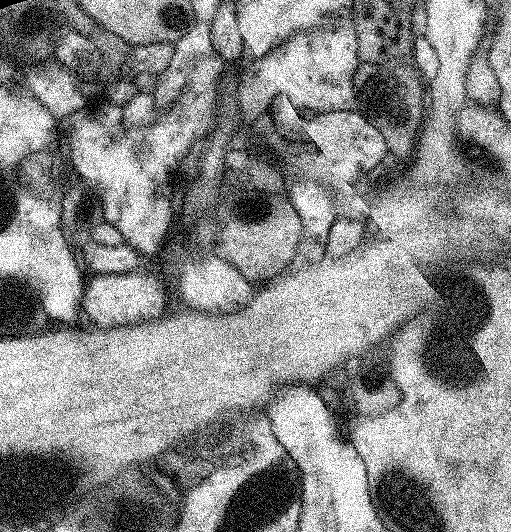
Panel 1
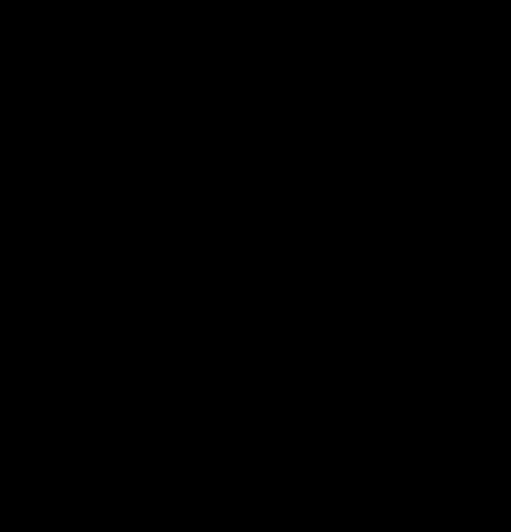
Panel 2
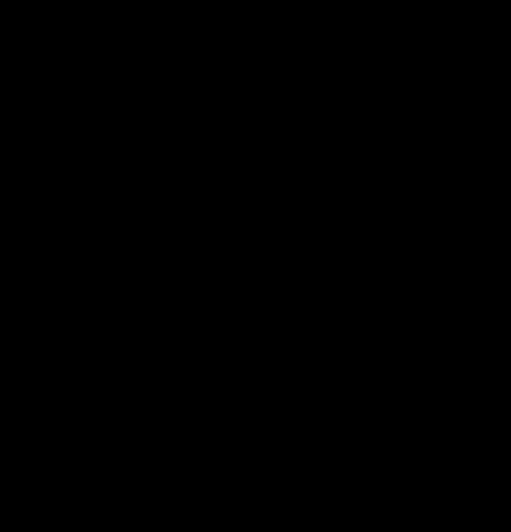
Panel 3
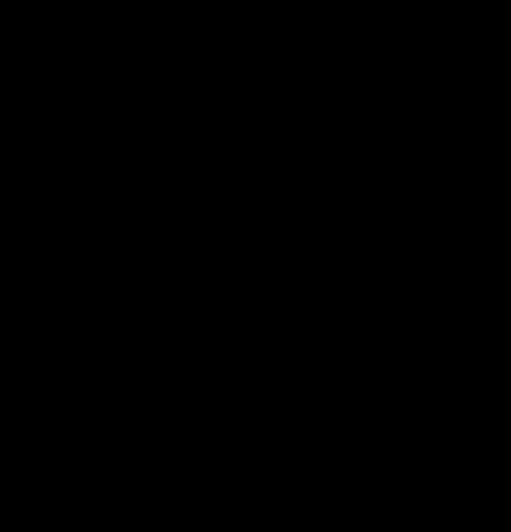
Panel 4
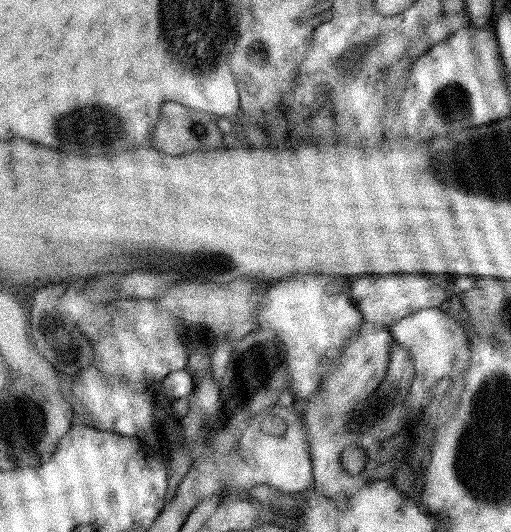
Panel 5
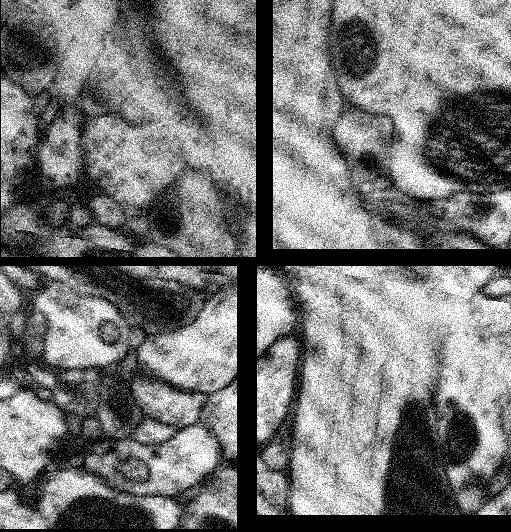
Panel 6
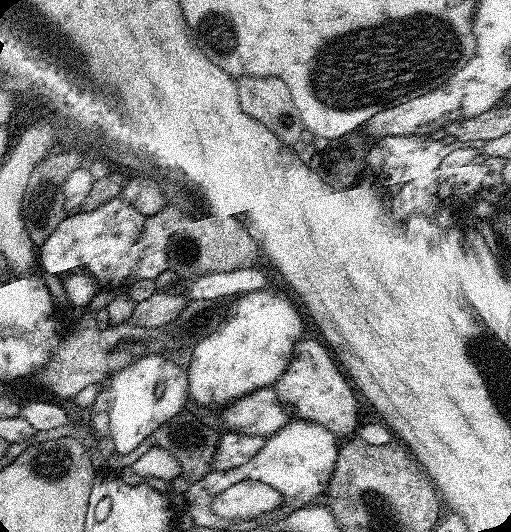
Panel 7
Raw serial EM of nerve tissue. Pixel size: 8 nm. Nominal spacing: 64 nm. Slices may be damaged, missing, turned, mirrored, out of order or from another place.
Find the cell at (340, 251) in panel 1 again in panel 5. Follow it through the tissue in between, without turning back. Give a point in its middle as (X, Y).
(134, 286)

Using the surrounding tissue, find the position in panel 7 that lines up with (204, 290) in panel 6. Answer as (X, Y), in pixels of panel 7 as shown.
(227, 293)

